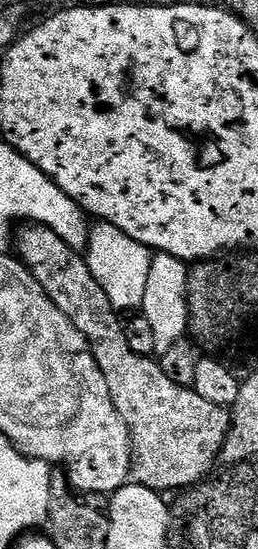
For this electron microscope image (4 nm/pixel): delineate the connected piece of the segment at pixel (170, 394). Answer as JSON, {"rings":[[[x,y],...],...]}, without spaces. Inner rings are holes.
{"rings":[[[24,227],[27,228],[17,235],[18,258],[31,272],[31,276],[43,286],[45,293],[57,305],[57,309],[61,309],[61,313],[65,313],[65,317],[69,317],[69,321],[73,321],[75,328],[87,338],[93,357],[105,377],[105,385],[109,385],[109,397],[131,435],[131,479],[140,483],[142,487],[160,493],[175,490],[178,492],[180,489],[204,482],[214,472],[211,470],[214,469],[215,462],[220,462],[223,454],[223,442],[231,428],[230,410],[205,401],[205,397],[201,397],[191,387],[182,387],[177,385],[177,381],[169,381],[162,366],[154,358],[134,355],[129,349],[129,341],[125,341],[120,312],[110,304],[105,290],[94,279],[86,258],[76,248],[61,241],[61,237],[57,237],[57,233],[53,233],[47,227]]]}

